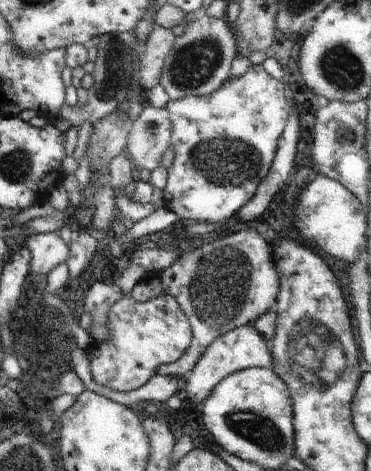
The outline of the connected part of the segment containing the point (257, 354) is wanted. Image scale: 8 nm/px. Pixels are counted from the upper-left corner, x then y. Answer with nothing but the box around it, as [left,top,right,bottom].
[182,324,274,404]

